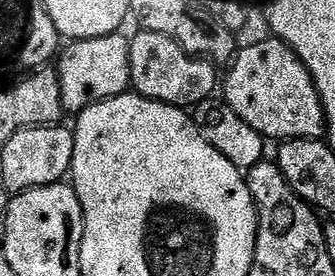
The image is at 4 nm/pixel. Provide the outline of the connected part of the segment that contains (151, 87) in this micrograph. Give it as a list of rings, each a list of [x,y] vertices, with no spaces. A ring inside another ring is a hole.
[[[139,30],[138,36],[130,39],[130,81],[133,90],[145,99],[155,99],[161,103],[171,103],[174,107],[193,109],[198,104],[211,98],[215,94],[214,86],[219,86],[220,75],[217,75],[215,64],[186,54],[184,49],[176,41],[164,37],[160,33]]]

